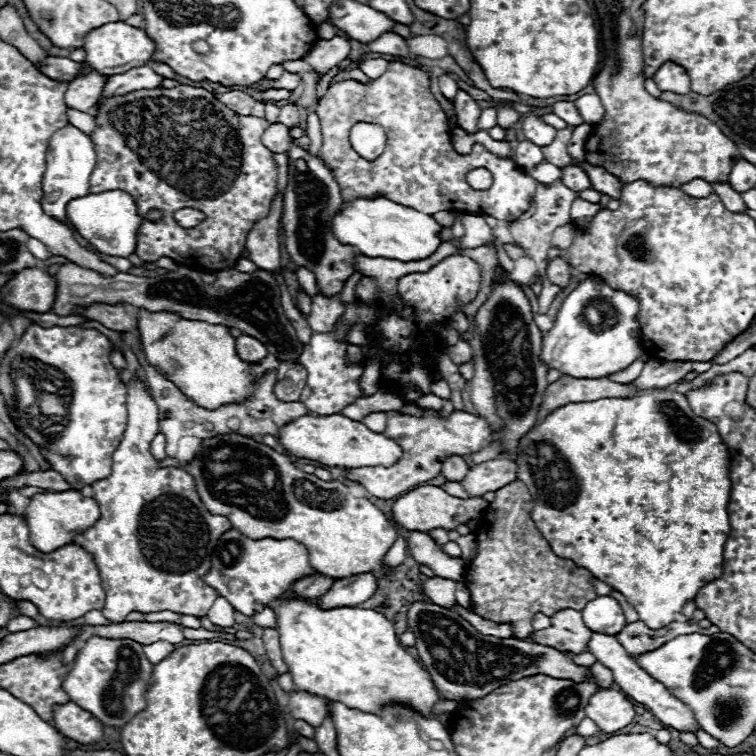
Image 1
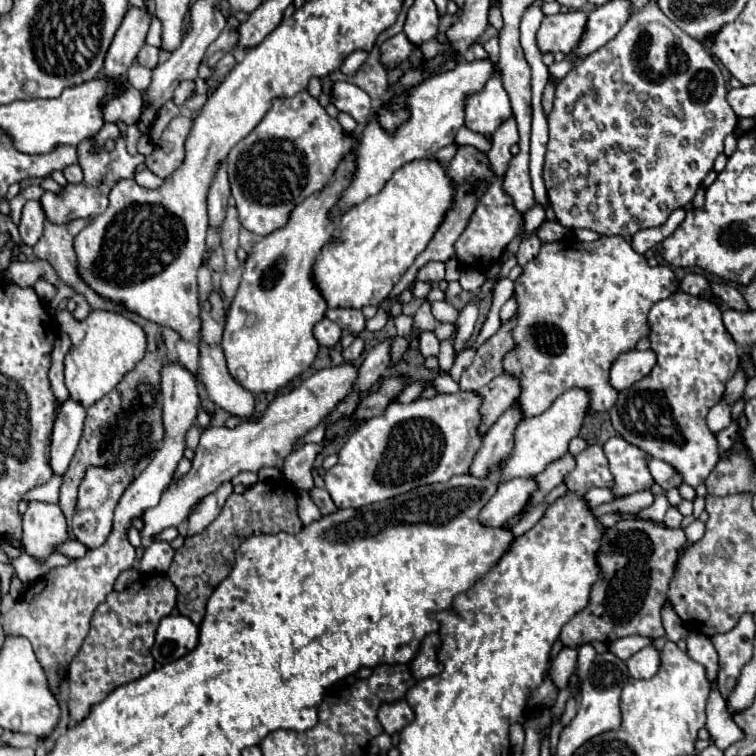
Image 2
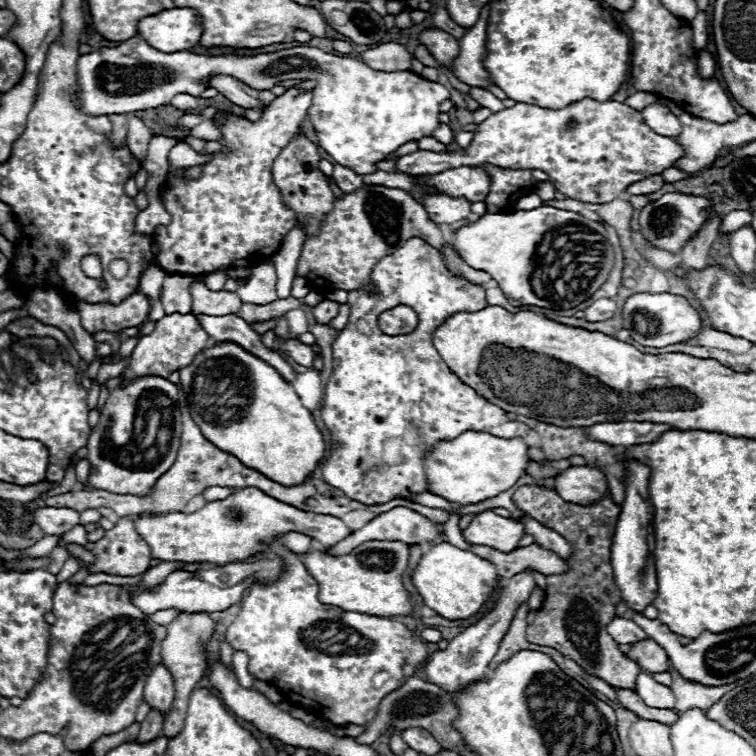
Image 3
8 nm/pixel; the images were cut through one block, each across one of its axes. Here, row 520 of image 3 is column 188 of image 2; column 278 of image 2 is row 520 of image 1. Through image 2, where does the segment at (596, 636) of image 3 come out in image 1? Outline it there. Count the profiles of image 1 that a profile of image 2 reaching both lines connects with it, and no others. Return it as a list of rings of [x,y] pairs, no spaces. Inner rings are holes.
[[[520,480],[500,488],[482,516],[484,526],[476,530],[478,554],[466,566],[464,574],[474,612],[496,624],[510,624],[514,638],[520,640],[532,634],[532,616],[536,612],[552,616],[564,608],[582,610],[598,596],[590,582],[594,576],[586,568],[578,568],[572,560],[556,556],[530,520],[530,512],[532,496]]]

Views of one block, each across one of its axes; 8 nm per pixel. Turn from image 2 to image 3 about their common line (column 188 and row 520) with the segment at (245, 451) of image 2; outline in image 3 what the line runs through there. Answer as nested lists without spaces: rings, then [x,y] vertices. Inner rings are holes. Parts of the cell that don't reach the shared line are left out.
[[[486,510],[472,518],[468,528],[462,530],[462,536],[468,544],[480,544],[500,548],[500,552],[512,552],[524,536],[524,524]]]

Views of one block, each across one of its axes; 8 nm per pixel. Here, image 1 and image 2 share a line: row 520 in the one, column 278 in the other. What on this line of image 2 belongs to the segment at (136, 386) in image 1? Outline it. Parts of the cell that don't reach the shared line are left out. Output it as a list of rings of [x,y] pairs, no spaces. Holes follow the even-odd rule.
[[[308,90],[288,98],[274,98],[262,122],[228,154],[228,178],[240,222],[246,230],[268,236],[282,228],[290,212],[308,196],[320,192],[334,176],[344,154],[352,150],[352,138],[336,118],[330,118]]]

